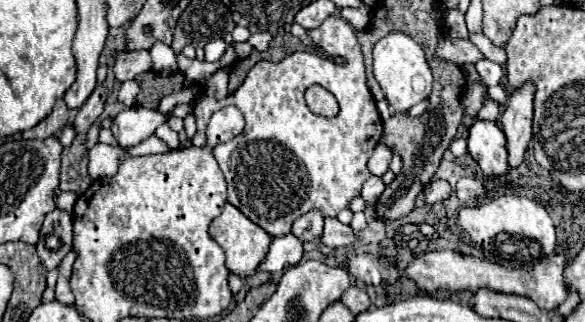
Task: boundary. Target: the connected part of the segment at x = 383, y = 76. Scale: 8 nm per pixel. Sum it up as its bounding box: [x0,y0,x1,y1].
[374,33,432,113]

